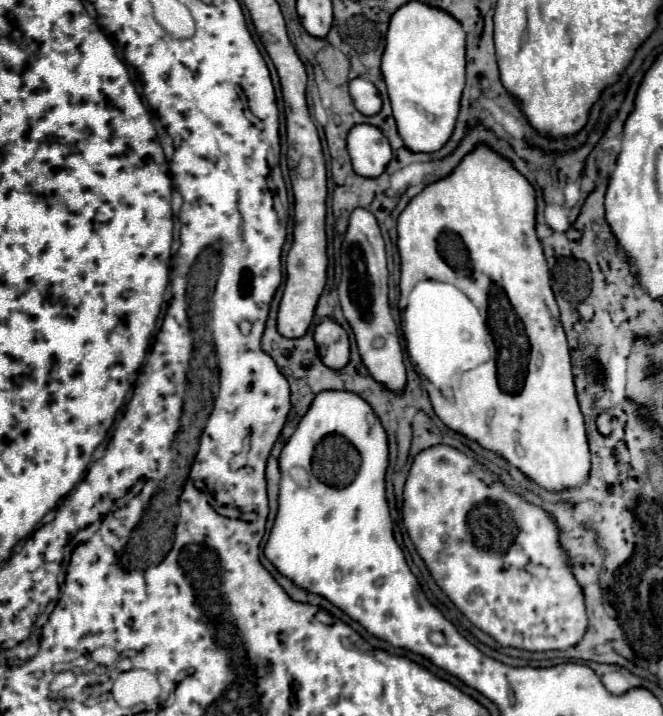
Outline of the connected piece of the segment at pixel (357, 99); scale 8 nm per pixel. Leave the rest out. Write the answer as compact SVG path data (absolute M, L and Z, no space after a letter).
M354 78L350 82L350 96L354 100L354 106L362 114L372 116L372 114L380 112L380 106L382 106L380 94L378 94L376 86L372 82L368 82L366 78Z

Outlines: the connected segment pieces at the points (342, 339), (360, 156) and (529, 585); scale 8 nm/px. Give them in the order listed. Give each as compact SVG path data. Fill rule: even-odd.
M324 318L314 330L314 340L318 346L318 356L326 366L338 370L340 366L348 364L350 354L348 332L336 320Z
M356 124L348 132L348 154L360 176L380 176L392 158L390 142L372 124Z
M434 446L416 454L406 480L402 508L408 536L436 584L474 626L496 638L502 646L532 652L566 650L584 636L588 616L582 588L560 542L562 530L548 512L508 490L498 478L484 482L484 470L474 458L450 446Z

